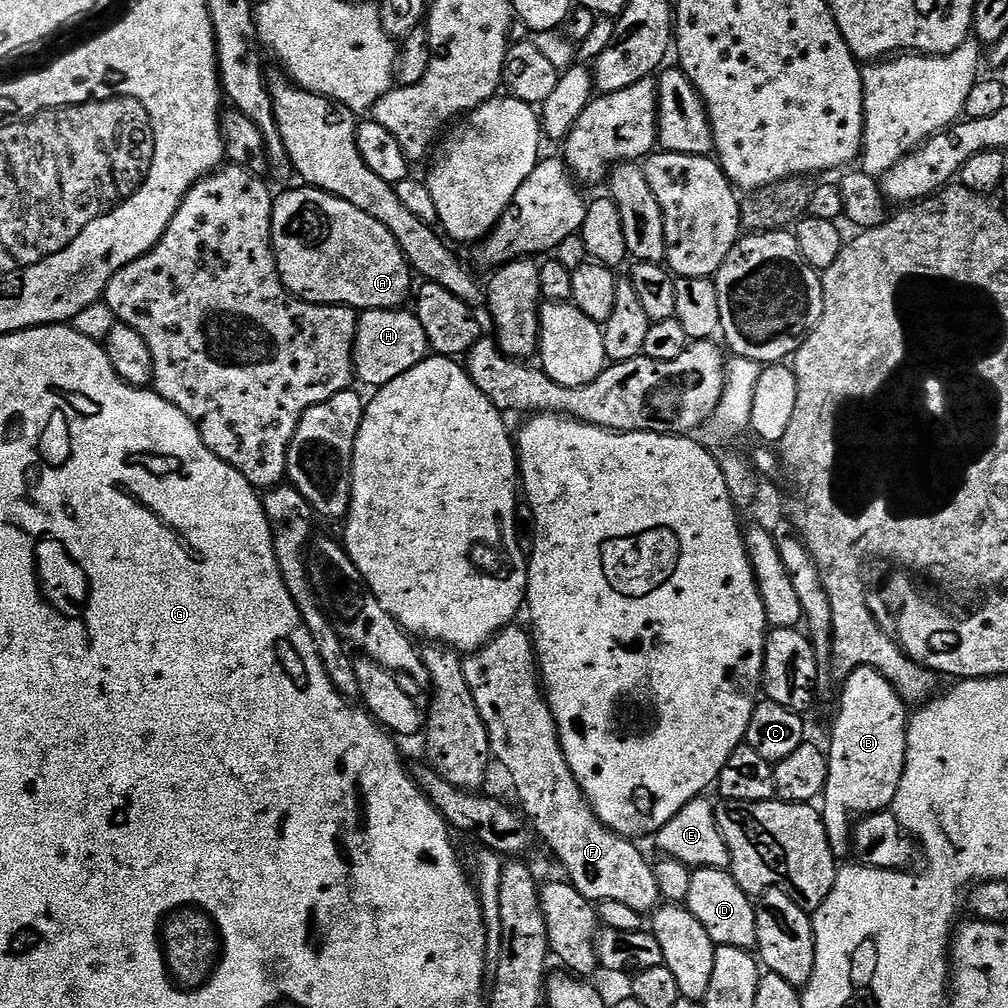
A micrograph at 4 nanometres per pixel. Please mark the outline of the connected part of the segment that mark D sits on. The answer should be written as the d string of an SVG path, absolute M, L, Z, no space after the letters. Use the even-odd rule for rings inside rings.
M722 868L695 869L690 878L686 907L694 914L694 918L698 918L698 922L702 922L713 944L755 949L758 938L756 906L753 897L744 892L742 886L738 886L731 871Z

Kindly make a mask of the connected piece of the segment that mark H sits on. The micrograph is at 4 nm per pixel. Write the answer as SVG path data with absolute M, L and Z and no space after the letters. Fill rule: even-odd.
M369 308L359 313L356 322L356 341L352 351L352 366L355 379L359 383L361 380L362 383L369 384L372 390L379 390L385 384L394 382L394 378L406 374L429 355L430 349L422 323L420 323L415 311L404 311L400 308Z

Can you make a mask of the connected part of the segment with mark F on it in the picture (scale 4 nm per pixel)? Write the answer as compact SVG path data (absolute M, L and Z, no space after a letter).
M516 627L503 628L488 643L463 657L466 686L470 694L474 694L478 714L482 714L482 722L492 743L495 763L497 760L508 771L508 776L516 787L516 796L520 799L519 811L528 821L533 833L539 839L541 836L545 846L560 859L567 883L572 884L590 901L623 902L635 912L651 913L662 900L658 882L654 878L654 867L650 860L648 864L647 858L632 845L635 843L629 837L611 832L589 808L588 801L581 794L576 779L564 760L560 742L556 739L556 726L552 723L552 711L548 709L548 701L542 691L536 649L531 635L525 629L523 632Z

